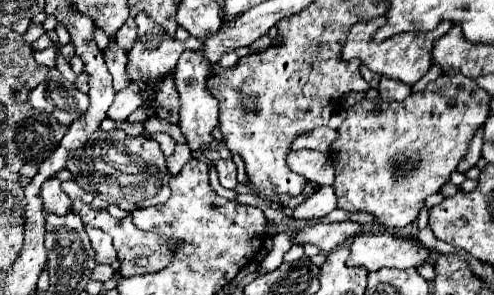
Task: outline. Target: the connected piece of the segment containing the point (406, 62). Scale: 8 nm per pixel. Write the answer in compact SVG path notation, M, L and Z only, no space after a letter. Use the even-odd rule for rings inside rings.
M383 16L368 19L368 21L362 21L362 23L356 23L350 33L348 33L348 39L342 47L342 59L344 61L350 61L350 59L360 59L362 65L366 65L368 69L372 69L374 73L382 75L382 77L388 77L388 79L396 79L396 81L402 81L406 85L414 85L416 81L420 81L426 71L430 69L430 51L432 51L432 43L442 37L450 27L452 27L452 21L444 21L440 23L436 29L428 31L428 33L398 33L398 35L392 35L388 37L386 41L382 43L376 43L372 41L372 33L378 29L378 27L384 26L386 18Z

